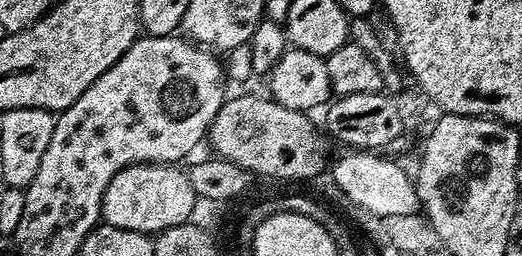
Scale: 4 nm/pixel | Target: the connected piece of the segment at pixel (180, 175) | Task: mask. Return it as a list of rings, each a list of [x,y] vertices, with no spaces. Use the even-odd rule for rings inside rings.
[[[136,164],[127,166],[107,184],[101,201],[101,217],[106,223],[123,229],[138,230],[153,236],[158,232],[188,223],[194,216],[193,209],[199,205],[197,193],[191,188],[191,180],[184,169],[173,164]]]

